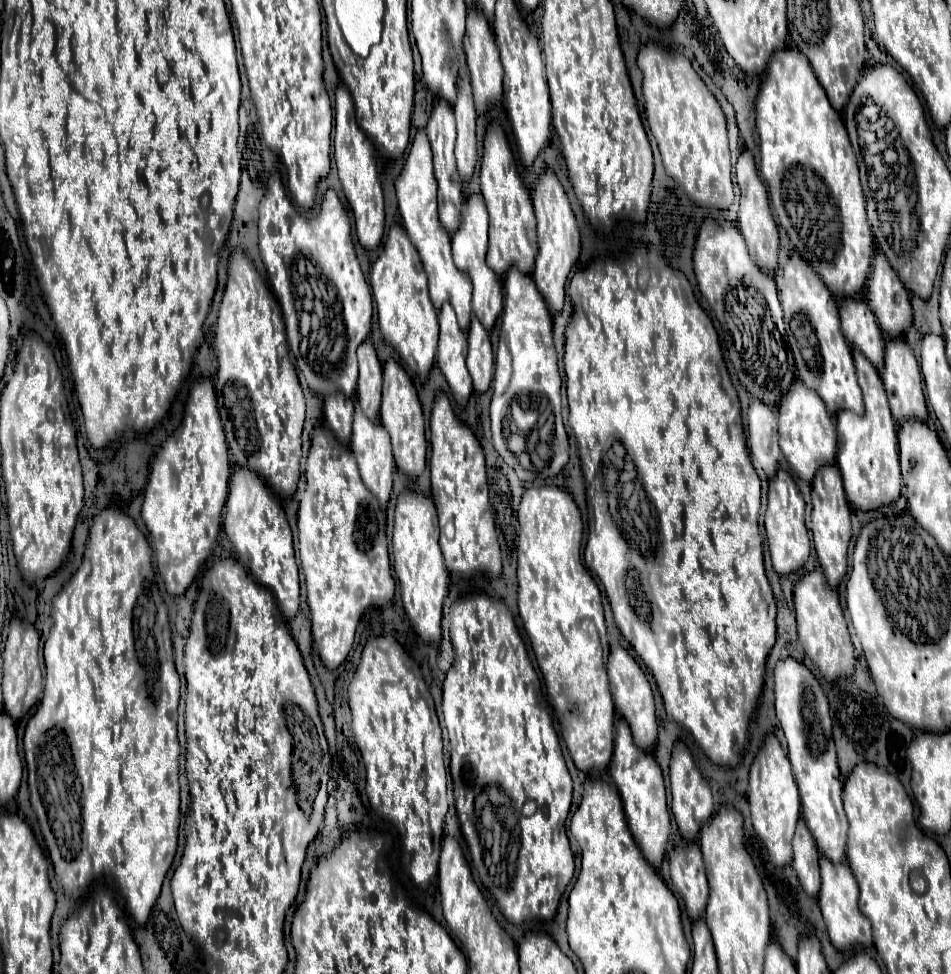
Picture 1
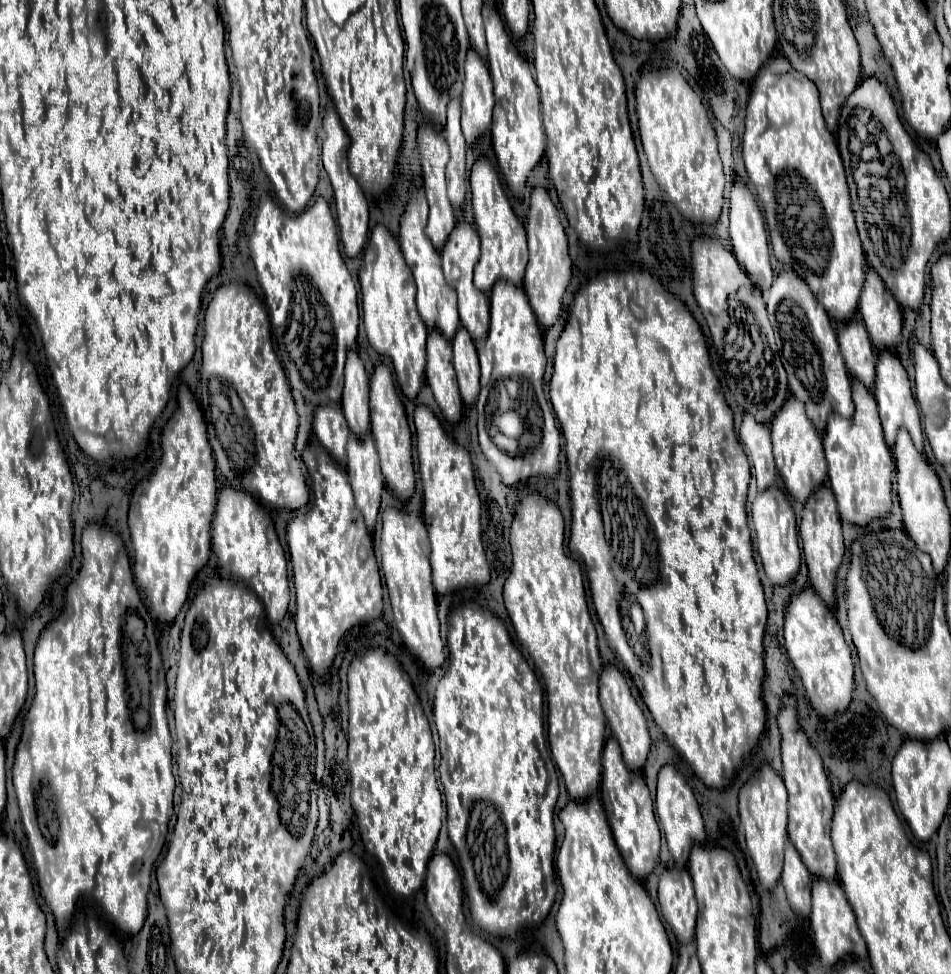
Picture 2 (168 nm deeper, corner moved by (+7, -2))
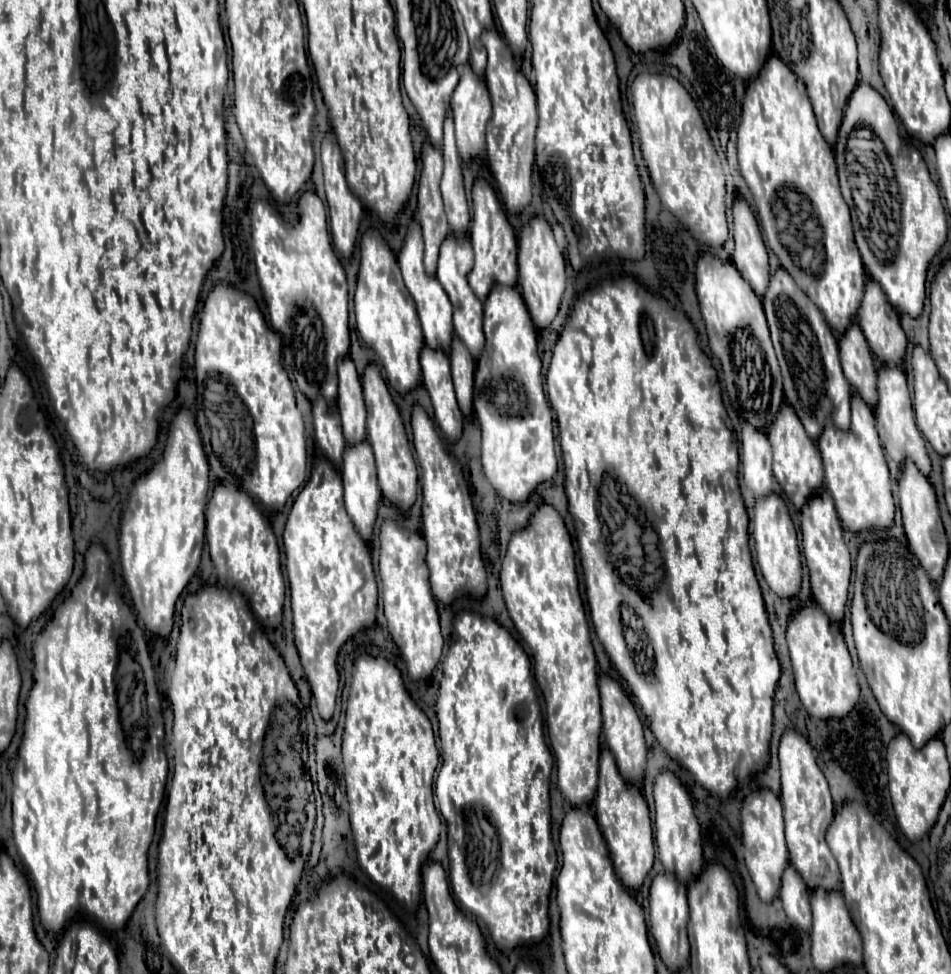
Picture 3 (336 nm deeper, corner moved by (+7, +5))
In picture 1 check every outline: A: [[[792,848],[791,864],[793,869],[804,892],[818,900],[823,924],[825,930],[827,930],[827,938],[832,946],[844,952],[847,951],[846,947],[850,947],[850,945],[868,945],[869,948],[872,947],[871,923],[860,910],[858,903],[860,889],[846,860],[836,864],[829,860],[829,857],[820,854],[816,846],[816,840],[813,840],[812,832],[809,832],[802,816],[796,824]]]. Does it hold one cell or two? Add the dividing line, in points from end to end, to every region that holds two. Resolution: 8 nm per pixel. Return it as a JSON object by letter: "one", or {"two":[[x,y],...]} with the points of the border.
{"A":{"two":[[820,854],[818,856],[820,887],[818,894],[815,896]]}}

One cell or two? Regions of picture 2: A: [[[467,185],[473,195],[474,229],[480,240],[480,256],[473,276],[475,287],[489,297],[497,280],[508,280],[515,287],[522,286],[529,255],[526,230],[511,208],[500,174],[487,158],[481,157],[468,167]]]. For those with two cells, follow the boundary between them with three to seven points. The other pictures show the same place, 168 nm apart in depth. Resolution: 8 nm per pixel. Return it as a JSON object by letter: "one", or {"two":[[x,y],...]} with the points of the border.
{"A":"one"}

